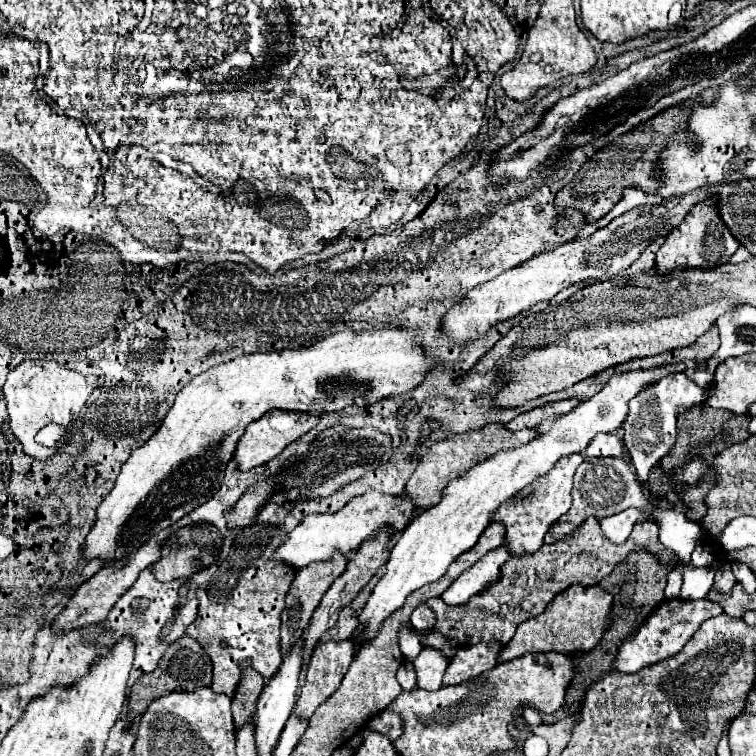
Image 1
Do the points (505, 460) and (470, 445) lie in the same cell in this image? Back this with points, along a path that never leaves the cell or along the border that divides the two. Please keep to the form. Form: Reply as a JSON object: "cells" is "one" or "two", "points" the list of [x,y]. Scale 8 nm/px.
{"cells":"two","points":[[443,493],[446,485],[451,480],[464,476],[473,466],[488,460],[497,452],[501,452],[501,450],[518,448],[528,444],[539,435]]}

